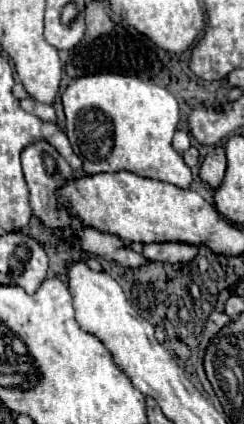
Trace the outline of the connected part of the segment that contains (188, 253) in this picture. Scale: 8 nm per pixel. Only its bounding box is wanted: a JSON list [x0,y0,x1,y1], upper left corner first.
[143,242,197,262]

